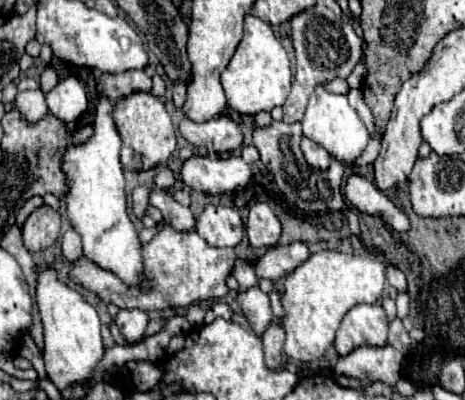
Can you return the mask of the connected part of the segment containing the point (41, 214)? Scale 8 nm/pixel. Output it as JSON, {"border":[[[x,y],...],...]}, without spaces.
{"border":[[[48,204],[36,208],[22,228],[24,246],[34,254],[42,252],[56,242],[60,234],[60,212]]]}

